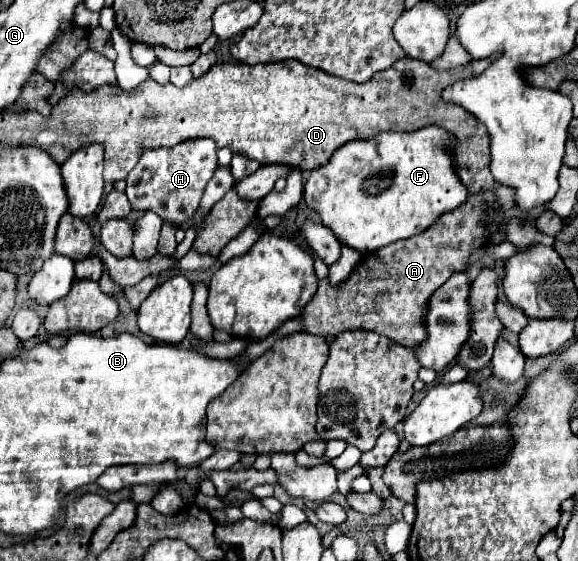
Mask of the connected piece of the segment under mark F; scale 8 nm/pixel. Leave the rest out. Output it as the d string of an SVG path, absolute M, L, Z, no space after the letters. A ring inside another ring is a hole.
M437 125L413 133L379 133L369 139L353 139L341 145L327 165L311 171L305 183L305 203L319 213L323 225L329 227L337 239L357 251L373 253L373 249L381 249L397 239L419 235L437 223L441 215L467 201L467 189L457 173L453 173L453 153L449 153L453 141L457 139L449 137L449 133Z

